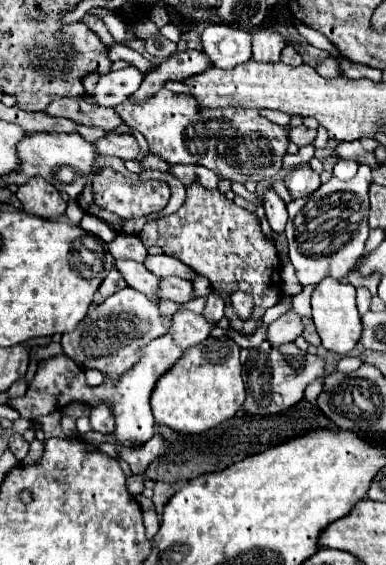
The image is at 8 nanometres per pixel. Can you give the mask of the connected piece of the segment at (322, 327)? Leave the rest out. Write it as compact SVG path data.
M325 277L321 283L315 285L315 291L311 295L311 307L321 345L329 351L347 355L361 337L361 317L355 307L355 287L351 283L341 283L333 277Z

